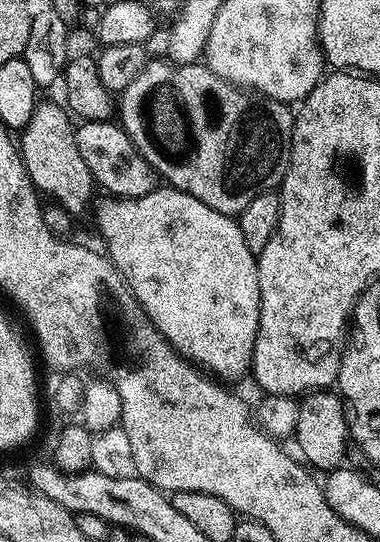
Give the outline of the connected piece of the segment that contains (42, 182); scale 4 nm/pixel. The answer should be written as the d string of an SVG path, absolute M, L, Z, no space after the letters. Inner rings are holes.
M36 102L32 116L21 130L21 154L36 191L60 203L72 217L79 217L91 199L91 190L96 190L97 184L81 153L77 153L75 128L76 124L62 102Z

